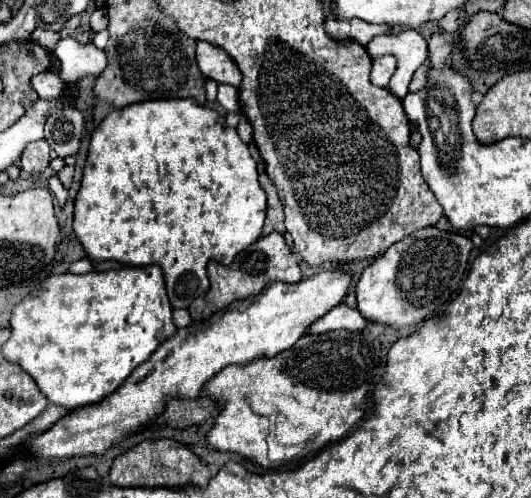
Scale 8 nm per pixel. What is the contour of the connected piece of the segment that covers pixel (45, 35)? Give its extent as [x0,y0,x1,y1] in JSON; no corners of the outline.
[31,30,61,52]

